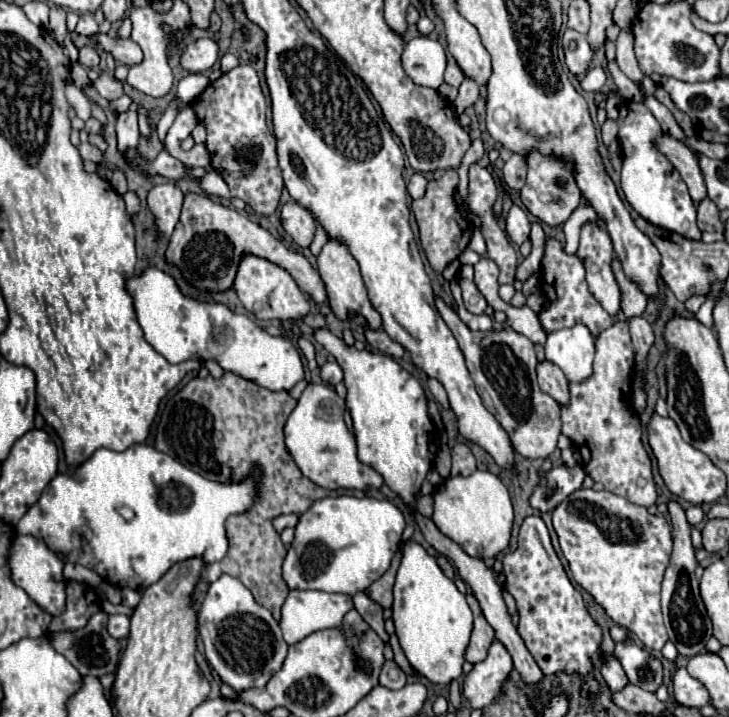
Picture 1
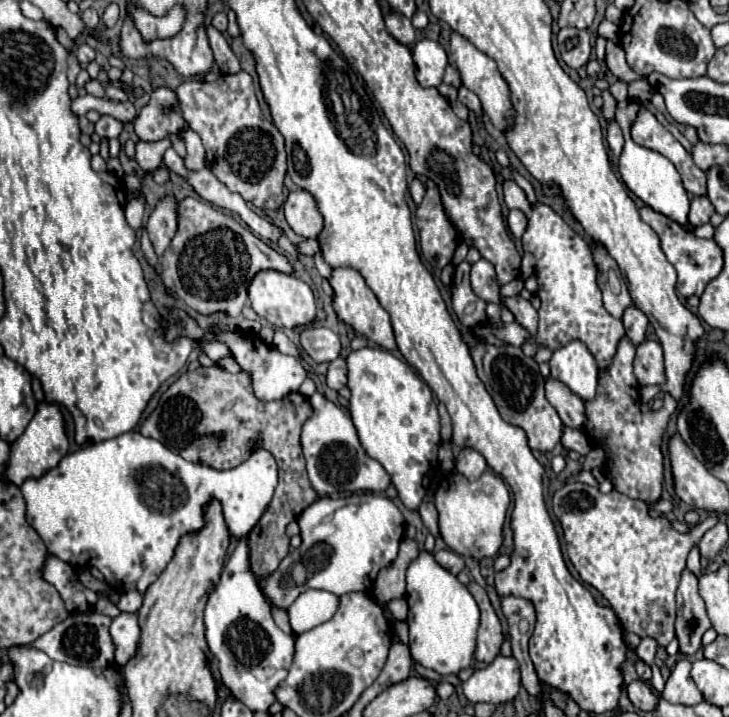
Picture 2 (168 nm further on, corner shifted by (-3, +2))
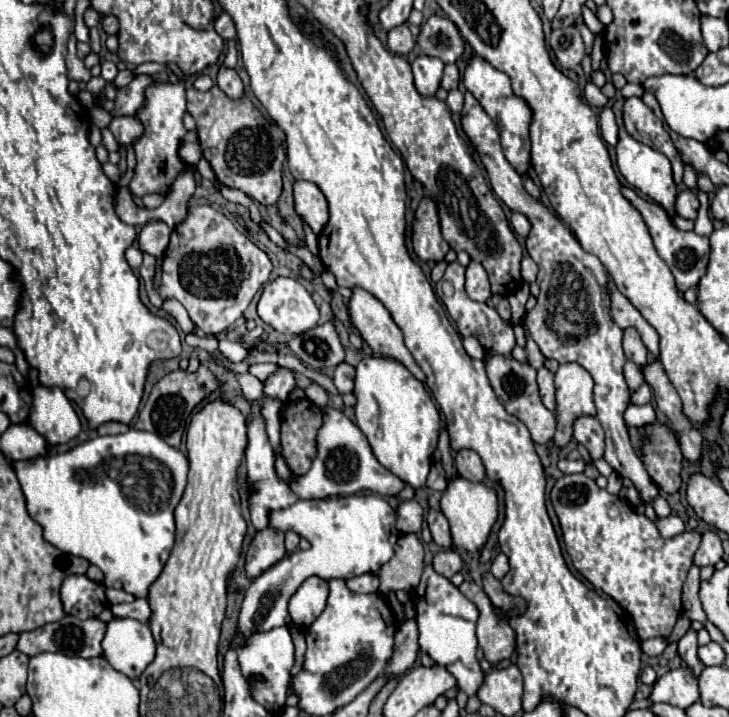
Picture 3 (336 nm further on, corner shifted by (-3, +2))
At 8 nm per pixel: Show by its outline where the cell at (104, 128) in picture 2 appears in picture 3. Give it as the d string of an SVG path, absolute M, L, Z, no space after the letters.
M114 117L112 123L110 123L110 131L114 133L116 141L118 141L122 147L126 147L126 153L128 153L128 171L126 171L126 175L120 179L118 185L128 185L130 179L132 179L134 165L136 165L132 143L142 137L144 127L142 127L142 123L140 123L136 117Z

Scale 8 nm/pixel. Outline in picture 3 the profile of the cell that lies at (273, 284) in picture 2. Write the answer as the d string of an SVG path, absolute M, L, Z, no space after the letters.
M278 277L264 285L262 297L258 301L258 317L266 325L274 327L276 331L280 331L284 335L300 335L302 331L308 331L310 327L314 327L318 323L320 313L318 313L316 303L312 301L312 295L306 291L306 287L298 279Z

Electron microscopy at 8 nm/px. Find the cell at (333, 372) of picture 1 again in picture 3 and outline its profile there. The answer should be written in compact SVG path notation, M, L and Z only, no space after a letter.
M340 363L334 371L334 383L338 387L338 393L352 393L354 389L354 367L348 363Z

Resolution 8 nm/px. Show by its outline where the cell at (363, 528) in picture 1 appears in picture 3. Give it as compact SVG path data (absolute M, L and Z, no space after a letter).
M378 495L296 501L288 509L274 511L270 517L270 527L294 531L308 539L312 547L310 551L294 551L286 555L252 581L244 595L236 623L236 633L240 637L250 637L260 631L288 625L288 601L310 575L318 575L322 579L350 579L354 575L376 573L394 555L394 543L400 535L396 529L396 511Z

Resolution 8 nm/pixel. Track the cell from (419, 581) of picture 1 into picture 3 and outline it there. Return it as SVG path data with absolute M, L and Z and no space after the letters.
M426 565L422 581L412 593L412 599L416 605L420 631L420 651L428 653L436 663L444 665L456 677L460 691L464 691L468 697L476 695L484 679L484 671L476 659L478 609L458 591L458 587L454 587L446 577L438 575L432 565Z

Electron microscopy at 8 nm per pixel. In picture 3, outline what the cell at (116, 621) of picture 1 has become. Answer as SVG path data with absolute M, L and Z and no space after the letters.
M112 619L102 639L106 661L132 681L154 661L156 643L148 625L136 619Z

